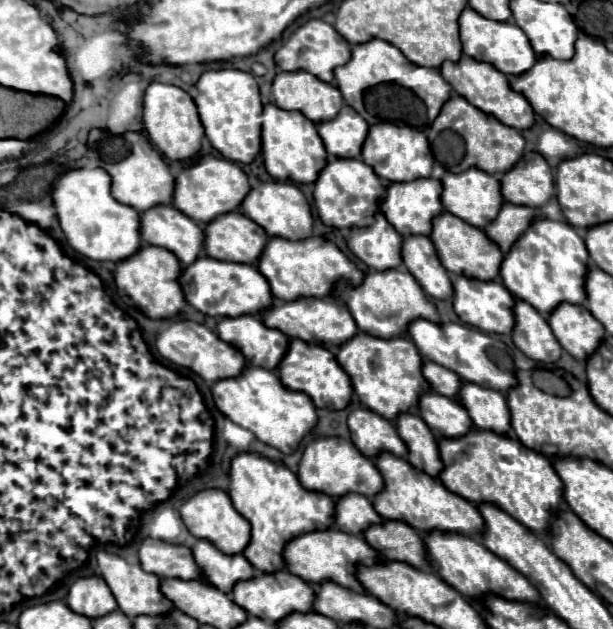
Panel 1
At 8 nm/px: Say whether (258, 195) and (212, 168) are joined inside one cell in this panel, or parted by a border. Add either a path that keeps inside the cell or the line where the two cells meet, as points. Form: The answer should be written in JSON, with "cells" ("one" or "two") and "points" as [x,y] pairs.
{"cells":"two","points":[[239,210],[240,205],[244,200],[244,197],[246,197],[248,191],[251,189],[252,183]]}

